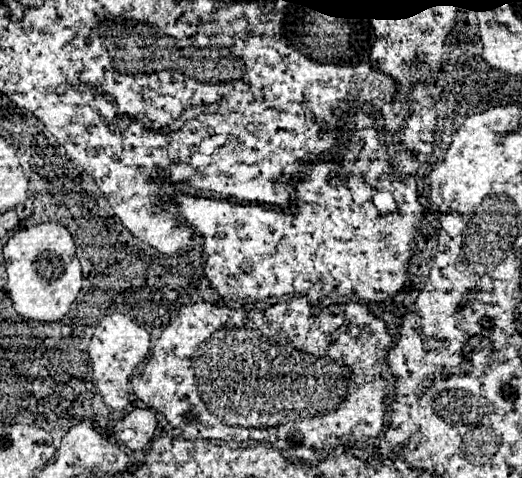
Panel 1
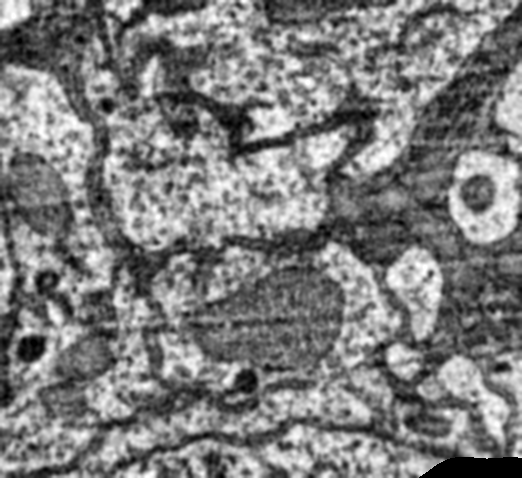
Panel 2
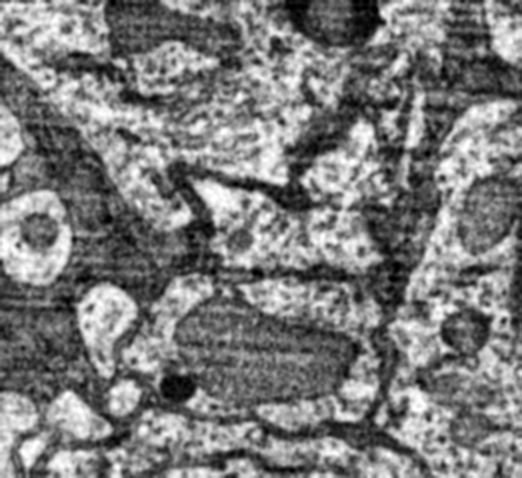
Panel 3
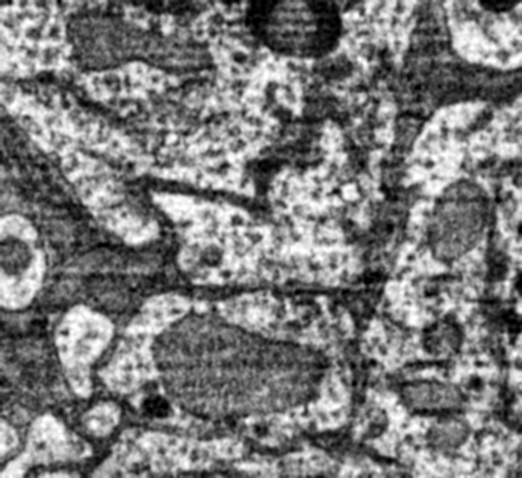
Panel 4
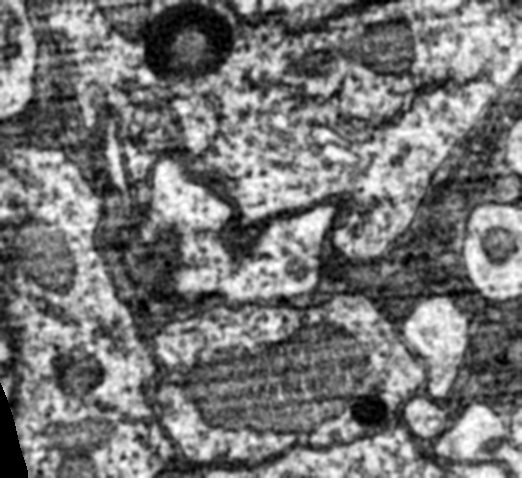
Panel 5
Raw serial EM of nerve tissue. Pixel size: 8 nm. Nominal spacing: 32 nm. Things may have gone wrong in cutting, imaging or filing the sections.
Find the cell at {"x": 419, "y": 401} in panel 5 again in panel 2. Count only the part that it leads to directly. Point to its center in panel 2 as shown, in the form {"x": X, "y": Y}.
{"x": 405, "y": 363}

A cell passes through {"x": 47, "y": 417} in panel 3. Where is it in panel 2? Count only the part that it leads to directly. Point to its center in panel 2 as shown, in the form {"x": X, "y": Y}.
{"x": 458, "y": 377}

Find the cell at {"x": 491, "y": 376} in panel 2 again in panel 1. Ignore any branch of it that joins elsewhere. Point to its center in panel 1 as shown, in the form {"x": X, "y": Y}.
{"x": 2, "y": 470}

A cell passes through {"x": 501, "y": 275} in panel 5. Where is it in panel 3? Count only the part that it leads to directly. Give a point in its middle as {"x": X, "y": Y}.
{"x": 28, "y": 257}

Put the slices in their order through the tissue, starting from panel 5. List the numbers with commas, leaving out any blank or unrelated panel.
5, 3, 4, 1, 2

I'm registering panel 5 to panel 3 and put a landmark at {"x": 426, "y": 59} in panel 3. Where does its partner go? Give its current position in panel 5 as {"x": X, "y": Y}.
{"x": 98, "y": 100}

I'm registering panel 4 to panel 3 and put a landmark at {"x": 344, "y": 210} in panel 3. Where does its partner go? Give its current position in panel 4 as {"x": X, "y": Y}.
{"x": 315, "y": 221}

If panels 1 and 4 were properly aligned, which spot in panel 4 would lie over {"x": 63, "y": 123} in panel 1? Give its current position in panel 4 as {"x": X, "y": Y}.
{"x": 29, "y": 113}

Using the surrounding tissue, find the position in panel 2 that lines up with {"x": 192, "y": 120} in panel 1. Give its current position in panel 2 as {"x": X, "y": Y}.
{"x": 325, "y": 56}

